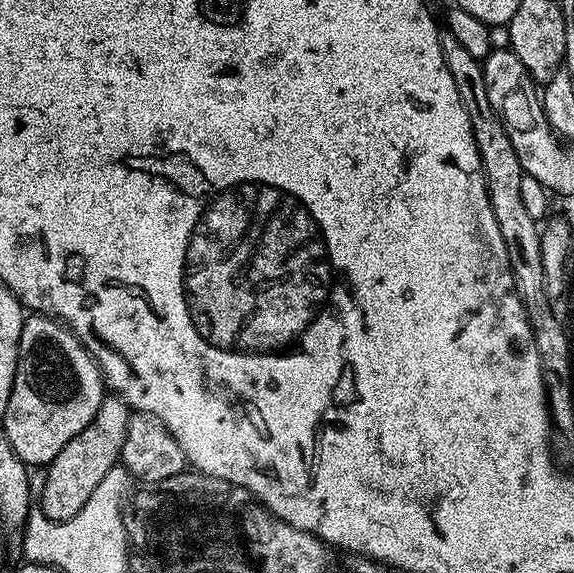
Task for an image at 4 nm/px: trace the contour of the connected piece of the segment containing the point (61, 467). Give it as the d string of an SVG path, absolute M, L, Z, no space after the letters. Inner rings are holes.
M106 395L102 400L95 418L55 458L43 472L43 483L39 489L41 495L40 511L48 520L70 520L83 506L87 506L87 498L95 494L95 486L107 478L111 469L118 467L121 458L121 447L127 438L127 426L131 409L120 396Z

